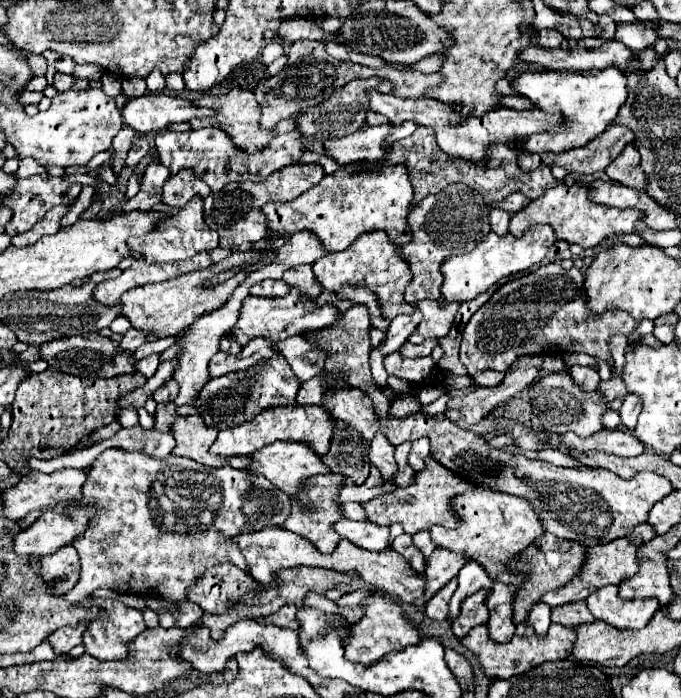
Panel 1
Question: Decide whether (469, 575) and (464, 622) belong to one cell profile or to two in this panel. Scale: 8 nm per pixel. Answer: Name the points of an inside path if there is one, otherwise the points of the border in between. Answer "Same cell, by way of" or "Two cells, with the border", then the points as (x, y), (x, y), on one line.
Two cells, with the border (450, 622), (453, 619), (456, 619), (456, 616), (460, 613), (460, 604), (469, 595), (475, 594), (479, 589), (482, 588), (489, 589)

